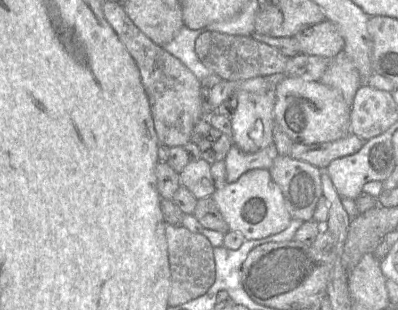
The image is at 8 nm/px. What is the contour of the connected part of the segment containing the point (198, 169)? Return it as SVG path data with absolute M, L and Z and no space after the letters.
M204 159L189 161L179 173L180 183L196 199L212 196L217 185L211 175L210 166Z

